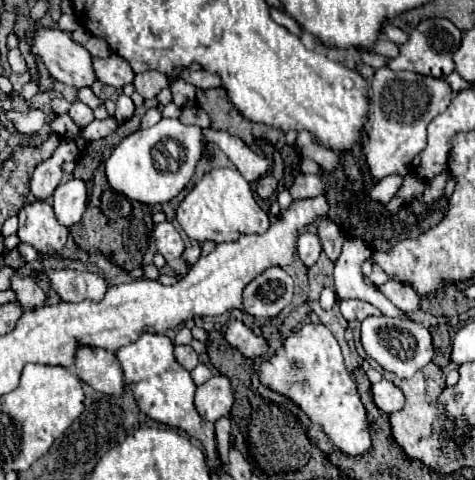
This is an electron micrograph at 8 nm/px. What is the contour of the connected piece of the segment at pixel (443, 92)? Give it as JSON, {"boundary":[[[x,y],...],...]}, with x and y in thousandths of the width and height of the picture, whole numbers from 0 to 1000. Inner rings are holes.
{"boundary":[[[817,138],[796,142],[779,163],[779,275],[771,342],[787,375],[838,363],[855,367],[880,317],[897,308],[897,267],[931,238],[956,192],[935,163],[888,158],[880,150],[829,150]]]}

